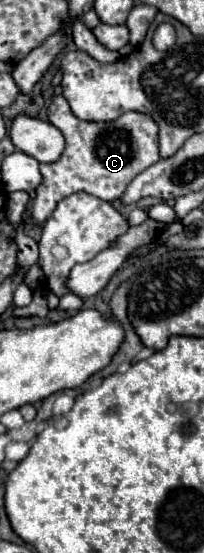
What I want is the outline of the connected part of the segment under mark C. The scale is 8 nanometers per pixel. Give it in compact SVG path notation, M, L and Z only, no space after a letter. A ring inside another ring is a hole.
M56 95L48 105L48 119L66 137L66 149L58 161L40 165L44 181L40 183L36 197L28 203L26 209L34 223L44 223L64 197L78 191L90 193L102 201L116 201L138 173L160 159L158 125L146 113L126 111L116 121L90 123L78 119L72 113L68 101L62 95Z

